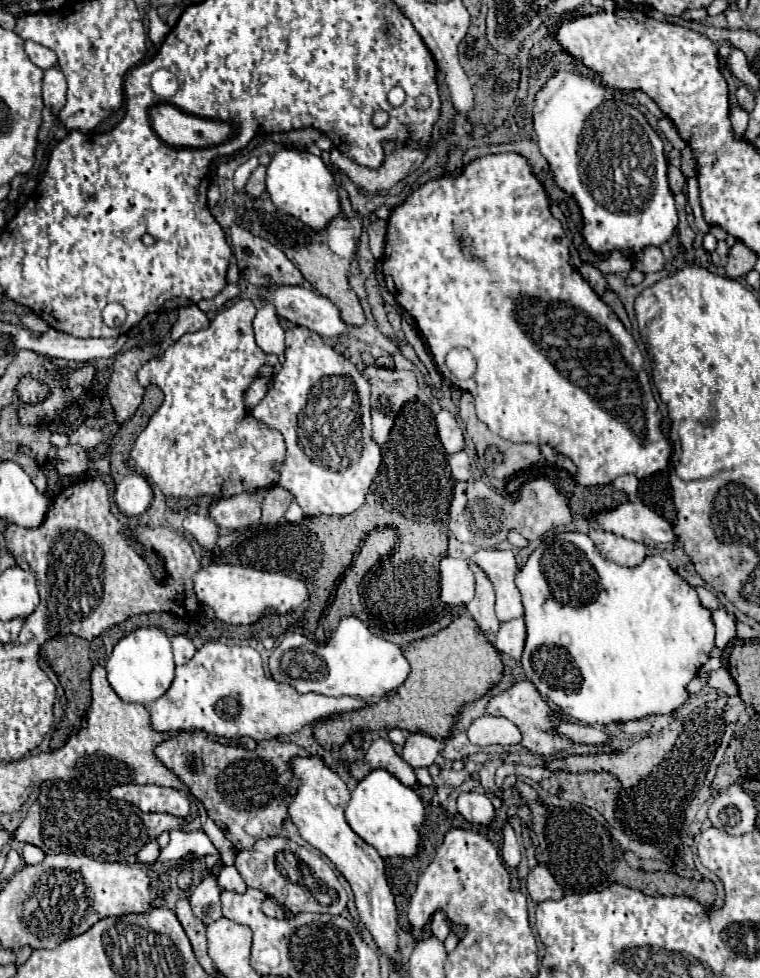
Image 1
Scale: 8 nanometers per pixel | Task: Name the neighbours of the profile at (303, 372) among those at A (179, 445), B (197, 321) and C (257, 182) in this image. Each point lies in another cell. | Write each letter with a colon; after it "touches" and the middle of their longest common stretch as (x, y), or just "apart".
A: touches (283, 439)
B: apart
C: apart

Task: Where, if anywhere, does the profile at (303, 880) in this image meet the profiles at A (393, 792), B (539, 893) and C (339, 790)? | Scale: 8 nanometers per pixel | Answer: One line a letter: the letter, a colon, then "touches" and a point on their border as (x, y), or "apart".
A: apart
B: apart
C: touches (320, 854)

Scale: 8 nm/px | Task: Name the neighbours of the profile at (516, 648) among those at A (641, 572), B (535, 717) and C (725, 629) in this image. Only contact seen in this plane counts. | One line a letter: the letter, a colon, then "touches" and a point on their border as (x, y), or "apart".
A: touches (525, 638)
B: apart
C: apart

